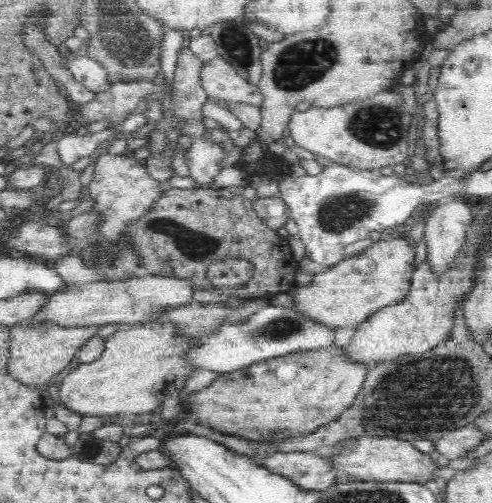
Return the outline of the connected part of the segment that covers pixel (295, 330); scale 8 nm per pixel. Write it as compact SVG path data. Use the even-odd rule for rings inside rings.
M289 301L282 306L267 305L259 310L259 314L247 324L238 327L225 327L221 332L209 338L202 338L203 348L195 351L192 360L199 369L227 373L245 365L254 364L265 358L275 358L296 352L319 351L323 348L335 346L339 326L323 324L315 318L301 313Z

